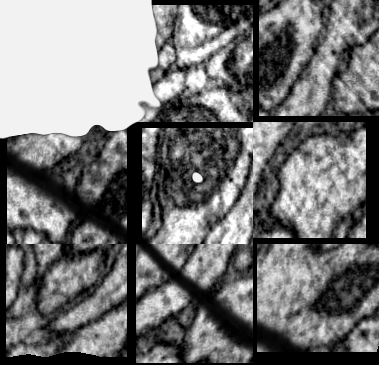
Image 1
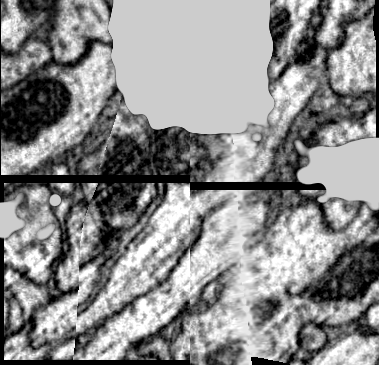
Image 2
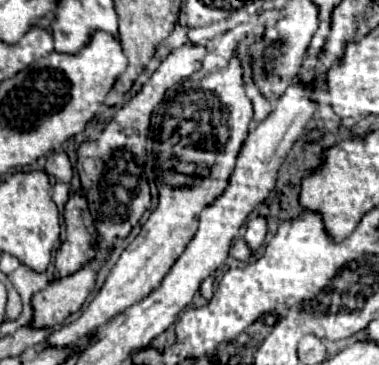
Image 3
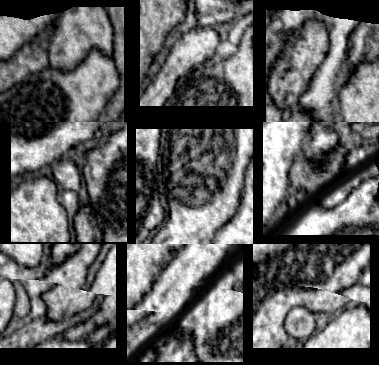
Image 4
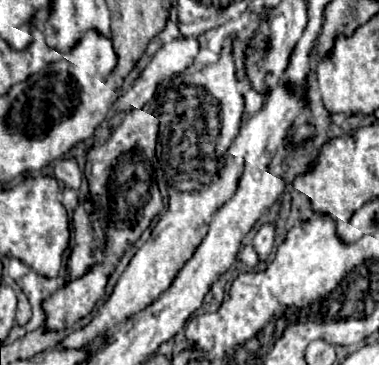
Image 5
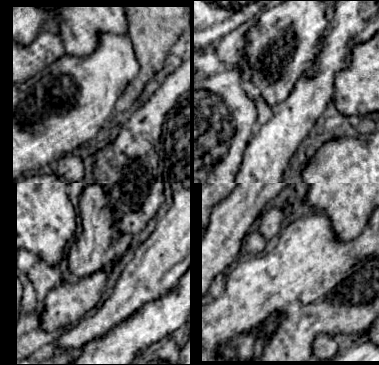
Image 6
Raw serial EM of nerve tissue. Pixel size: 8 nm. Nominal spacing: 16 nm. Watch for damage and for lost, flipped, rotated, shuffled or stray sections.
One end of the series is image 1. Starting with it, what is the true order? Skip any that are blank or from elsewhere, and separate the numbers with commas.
1, 6, 2, 3, 5, 4

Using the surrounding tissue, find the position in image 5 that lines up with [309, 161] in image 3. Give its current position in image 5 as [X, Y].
[300, 157]

